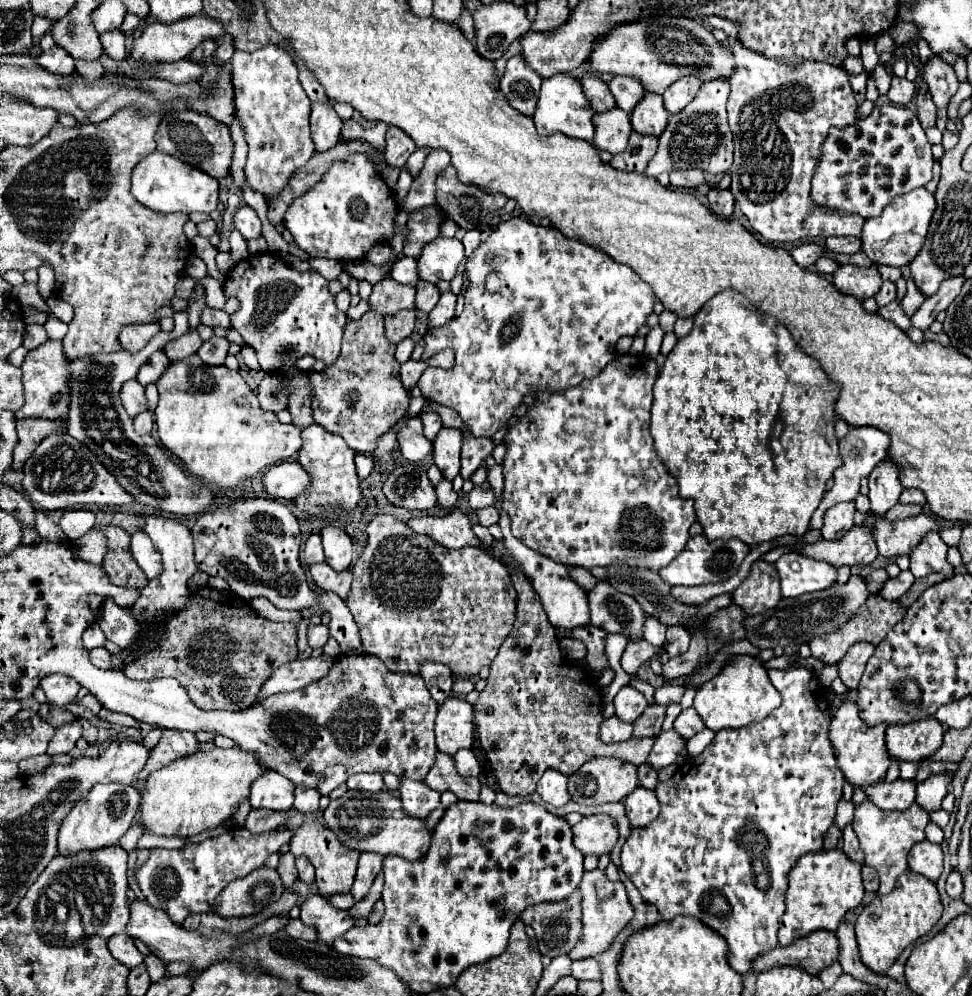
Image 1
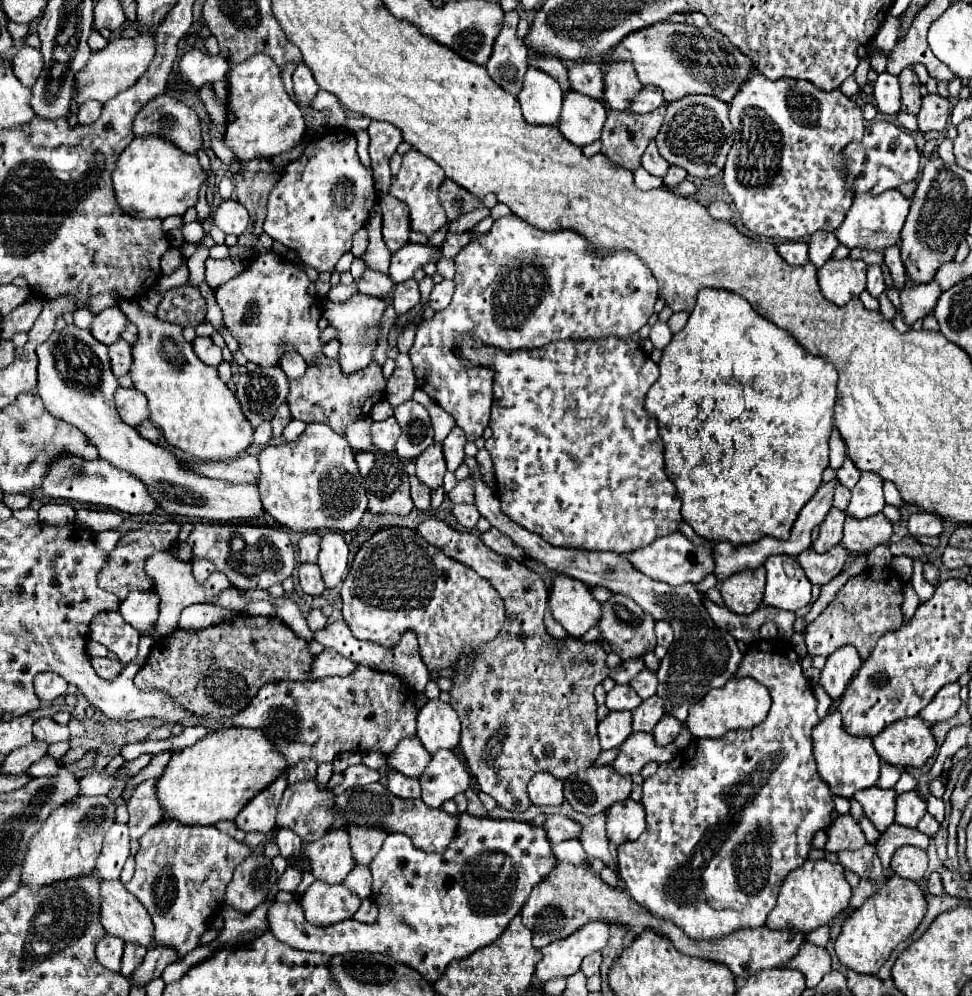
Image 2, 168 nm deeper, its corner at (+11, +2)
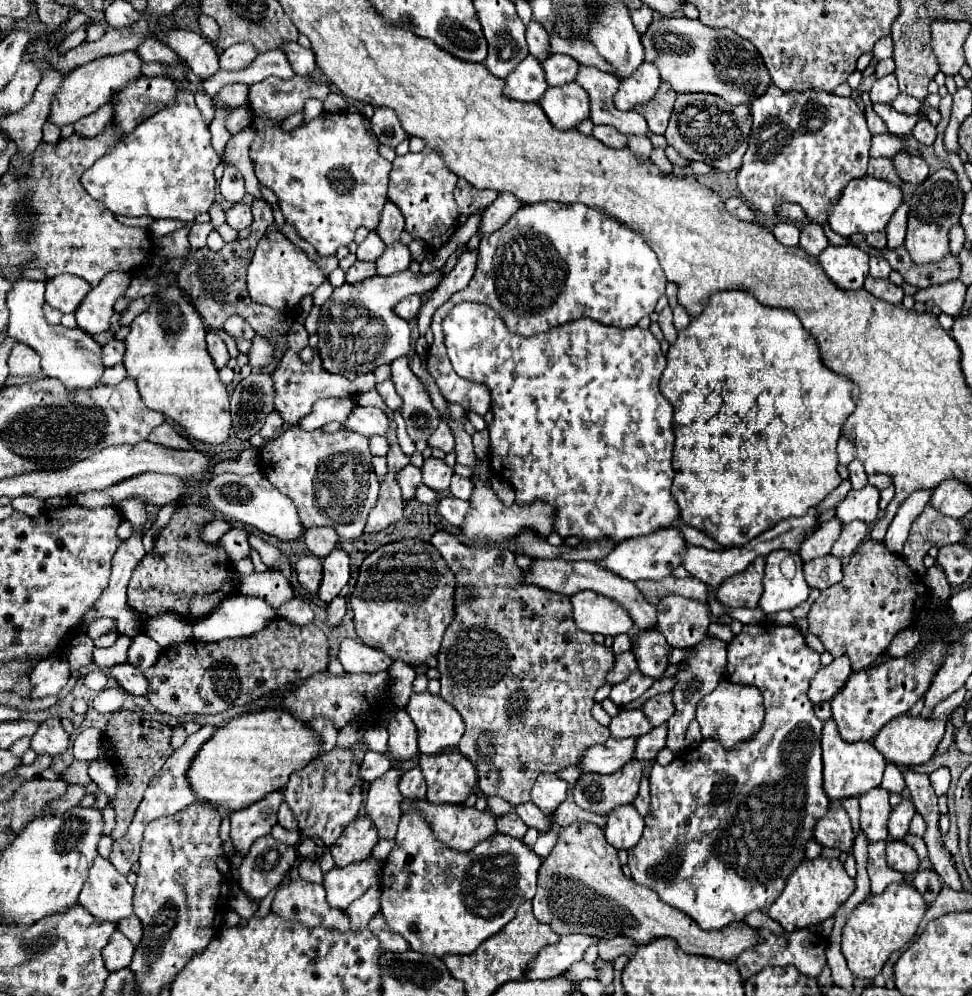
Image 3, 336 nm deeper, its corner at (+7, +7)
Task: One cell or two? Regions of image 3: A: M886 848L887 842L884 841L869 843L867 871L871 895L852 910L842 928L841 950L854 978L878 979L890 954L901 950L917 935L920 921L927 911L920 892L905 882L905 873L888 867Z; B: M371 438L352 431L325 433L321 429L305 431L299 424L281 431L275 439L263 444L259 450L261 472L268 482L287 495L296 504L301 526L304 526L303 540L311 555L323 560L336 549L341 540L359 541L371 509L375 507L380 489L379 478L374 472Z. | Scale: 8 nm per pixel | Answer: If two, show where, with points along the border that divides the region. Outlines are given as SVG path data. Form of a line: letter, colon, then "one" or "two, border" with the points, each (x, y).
A: two, border (904, 882), (892, 883), (879, 894), (871, 894)
B: two, border (304, 529), (312, 526), (328, 526), (341, 539)

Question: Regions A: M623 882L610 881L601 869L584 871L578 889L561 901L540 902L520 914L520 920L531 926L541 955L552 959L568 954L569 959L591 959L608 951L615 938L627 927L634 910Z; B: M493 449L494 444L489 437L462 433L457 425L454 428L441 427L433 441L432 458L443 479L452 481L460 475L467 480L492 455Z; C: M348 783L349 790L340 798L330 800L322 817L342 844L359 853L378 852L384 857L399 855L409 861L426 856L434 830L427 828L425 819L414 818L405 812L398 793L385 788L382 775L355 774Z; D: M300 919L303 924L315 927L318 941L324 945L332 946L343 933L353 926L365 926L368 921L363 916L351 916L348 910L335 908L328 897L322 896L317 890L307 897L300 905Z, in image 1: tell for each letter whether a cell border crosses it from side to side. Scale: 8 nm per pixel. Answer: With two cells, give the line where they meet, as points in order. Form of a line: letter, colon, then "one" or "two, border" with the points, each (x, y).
A: two, border (578, 888), (581, 895), (582, 928), (580, 936), (568, 953)
B: two, border (463, 433), (459, 455), (460, 474)
C: two, border (385, 788), (375, 792), (349, 789)
D: one

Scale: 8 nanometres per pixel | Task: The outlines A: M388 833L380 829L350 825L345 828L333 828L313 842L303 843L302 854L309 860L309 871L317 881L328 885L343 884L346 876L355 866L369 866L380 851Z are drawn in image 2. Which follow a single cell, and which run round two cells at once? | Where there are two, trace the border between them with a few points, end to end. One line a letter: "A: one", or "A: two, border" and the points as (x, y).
A: two, border (346, 828), (351, 857), (356, 865)

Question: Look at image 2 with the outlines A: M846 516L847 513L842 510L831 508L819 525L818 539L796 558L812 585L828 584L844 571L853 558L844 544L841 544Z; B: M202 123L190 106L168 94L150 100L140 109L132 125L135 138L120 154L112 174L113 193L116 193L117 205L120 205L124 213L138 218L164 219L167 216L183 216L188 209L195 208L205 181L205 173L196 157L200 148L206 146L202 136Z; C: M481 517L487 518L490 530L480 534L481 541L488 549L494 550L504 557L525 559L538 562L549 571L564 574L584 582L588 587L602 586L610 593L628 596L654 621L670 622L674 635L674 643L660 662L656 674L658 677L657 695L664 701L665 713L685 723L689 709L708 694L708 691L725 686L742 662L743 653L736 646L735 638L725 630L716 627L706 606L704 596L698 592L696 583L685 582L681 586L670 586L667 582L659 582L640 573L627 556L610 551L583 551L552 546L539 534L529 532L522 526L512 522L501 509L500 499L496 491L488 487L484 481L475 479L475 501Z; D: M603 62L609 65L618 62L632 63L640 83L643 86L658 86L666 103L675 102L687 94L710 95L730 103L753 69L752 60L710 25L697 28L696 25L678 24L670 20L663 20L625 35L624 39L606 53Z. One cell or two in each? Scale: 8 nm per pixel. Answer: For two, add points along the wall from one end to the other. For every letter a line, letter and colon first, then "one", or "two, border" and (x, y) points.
A: two, border (840, 543), (836, 543), (823, 552), (818, 552), (811, 548)
B: two, border (135, 137), (144, 135), (159, 136), (187, 153), (195, 155)
C: two, border (491, 527), (495, 527), (507, 535), (523, 552), (526, 558)
D: one

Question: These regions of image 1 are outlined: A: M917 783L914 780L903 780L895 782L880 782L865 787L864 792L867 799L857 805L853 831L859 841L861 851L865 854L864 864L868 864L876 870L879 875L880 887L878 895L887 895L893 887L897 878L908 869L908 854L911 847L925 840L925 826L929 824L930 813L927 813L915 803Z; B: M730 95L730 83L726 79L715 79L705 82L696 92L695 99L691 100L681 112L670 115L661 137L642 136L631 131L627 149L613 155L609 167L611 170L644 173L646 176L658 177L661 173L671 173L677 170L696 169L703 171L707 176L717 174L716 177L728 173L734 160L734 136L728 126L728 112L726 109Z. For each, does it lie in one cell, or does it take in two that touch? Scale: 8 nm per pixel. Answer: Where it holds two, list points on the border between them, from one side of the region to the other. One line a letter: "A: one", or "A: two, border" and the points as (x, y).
A: two, border (867, 799), (882, 809), (896, 811), (906, 809), (914, 803)
B: two, border (659, 137), (657, 149), (648, 161), (644, 172)

